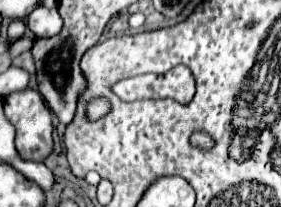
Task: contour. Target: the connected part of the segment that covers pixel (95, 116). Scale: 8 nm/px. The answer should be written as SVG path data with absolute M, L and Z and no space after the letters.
M99 97L90 100L87 105L86 118L88 120L100 120L103 116L109 113L111 105L108 99Z

